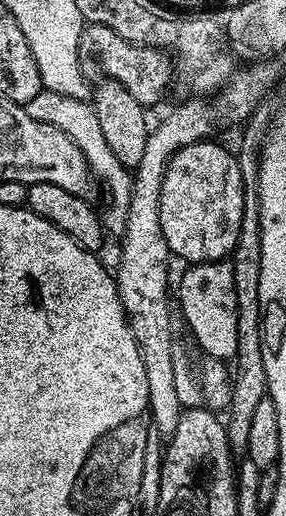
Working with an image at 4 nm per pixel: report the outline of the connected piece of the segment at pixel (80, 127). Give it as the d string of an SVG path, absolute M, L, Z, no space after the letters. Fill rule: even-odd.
M43 88L25 107L33 121L55 125L79 146L80 152L87 158L90 170L93 171L96 183L100 187L101 184L105 187L105 196L109 199L109 205L105 209L102 207L99 212L101 224L110 237L120 238L124 236L127 226L127 210L131 206L133 177L130 169L125 168L119 162L119 158L115 158L115 154L111 154L92 105L88 101L68 98L67 95Z

